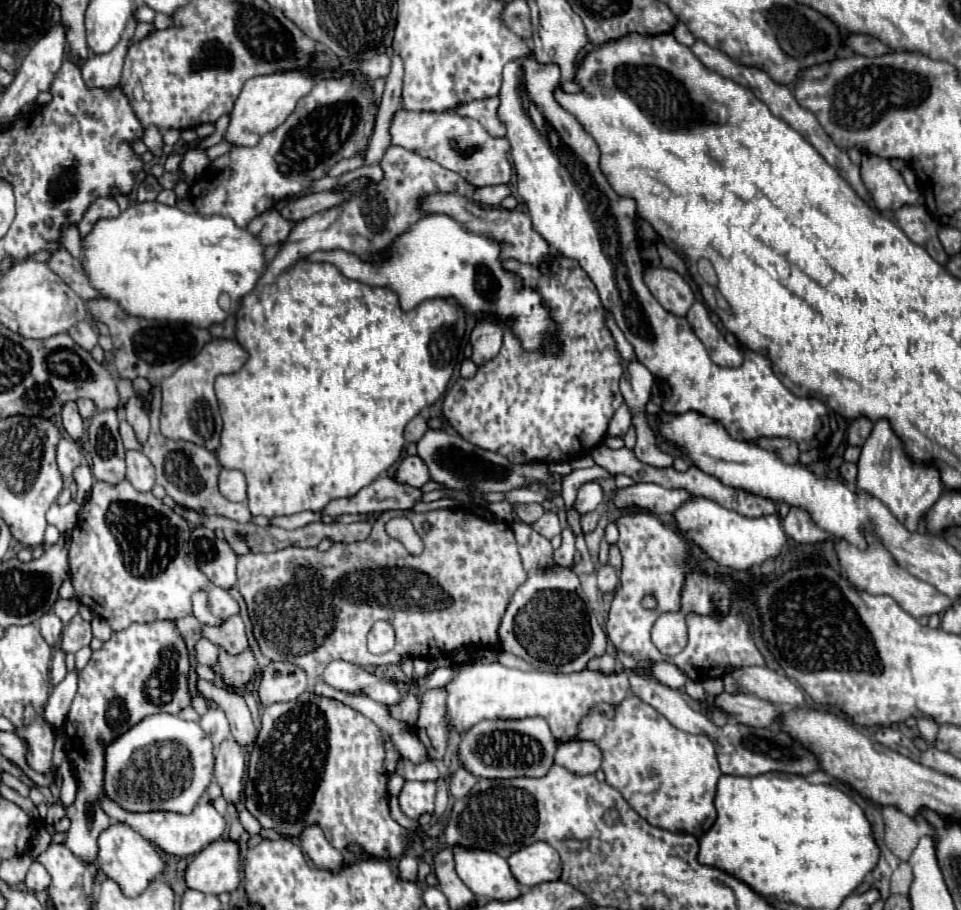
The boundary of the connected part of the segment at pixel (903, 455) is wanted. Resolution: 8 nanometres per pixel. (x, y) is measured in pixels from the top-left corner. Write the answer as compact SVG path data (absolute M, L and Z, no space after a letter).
M888 419L876 421L870 437L862 447L858 461L856 489L862 489L880 499L908 529L916 529L918 519L938 501L942 495L940 471L936 465L922 465L908 457L902 439L894 433Z

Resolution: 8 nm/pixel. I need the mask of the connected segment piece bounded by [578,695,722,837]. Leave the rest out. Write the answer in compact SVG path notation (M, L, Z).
M628 695L626 701L618 705L614 719L606 719L604 711L606 705L598 705L594 713L588 713L588 717L582 719L578 739L594 741L604 751L602 769L606 773L606 783L616 787L630 807L650 825L672 833L690 833L694 837L702 837L716 819L714 795L716 783L722 775L712 741L706 735L690 735L676 729L670 725L670 721L666 721L666 717L662 717L656 709L648 709L648 705L634 695Z

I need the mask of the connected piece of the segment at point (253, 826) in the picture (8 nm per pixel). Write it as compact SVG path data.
M242 809L242 811L240 811L240 823L244 825L244 829L246 829L250 835L256 835L256 833L262 831L260 821L258 821L248 809Z

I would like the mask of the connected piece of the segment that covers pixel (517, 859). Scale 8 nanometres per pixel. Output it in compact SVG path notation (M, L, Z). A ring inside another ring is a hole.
M536 841L528 847L522 847L520 851L512 853L506 861L520 885L534 887L542 881L560 879L560 855L546 841Z

